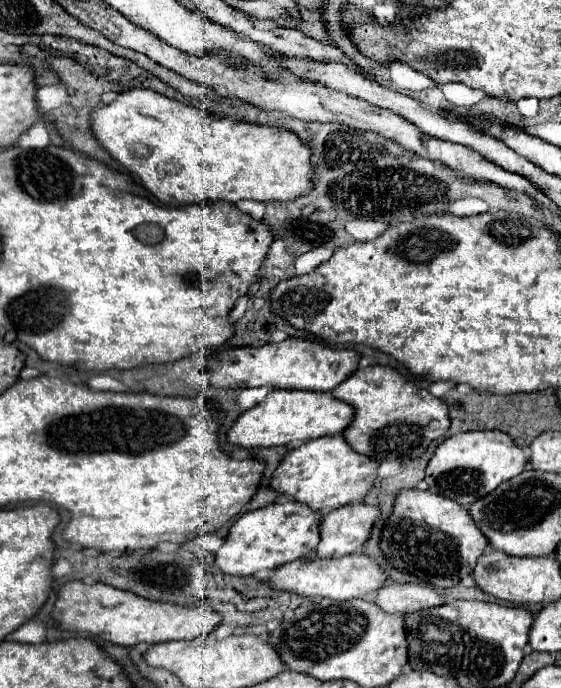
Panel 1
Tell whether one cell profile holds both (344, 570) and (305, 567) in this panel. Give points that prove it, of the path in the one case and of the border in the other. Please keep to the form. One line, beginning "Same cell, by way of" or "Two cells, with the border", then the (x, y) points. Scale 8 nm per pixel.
Same cell, by way of (322, 575)

